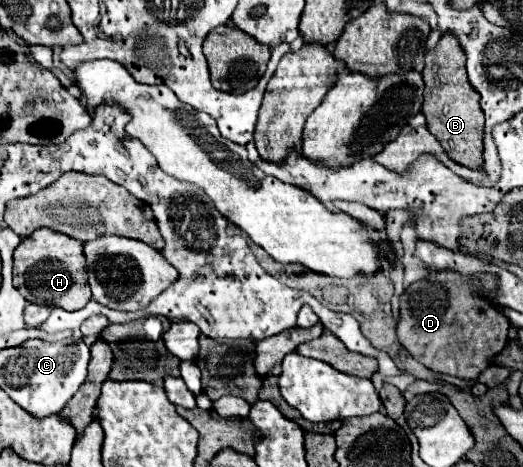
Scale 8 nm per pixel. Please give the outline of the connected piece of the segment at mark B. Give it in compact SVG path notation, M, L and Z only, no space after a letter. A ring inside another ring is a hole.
M443 33L437 47L431 49L425 57L423 81L425 81L425 101L423 115L427 117L429 131L443 143L447 155L471 169L481 167L481 151L483 151L483 111L479 107L479 95L471 87L465 71L465 55L463 47L459 47L459 39L451 33Z

